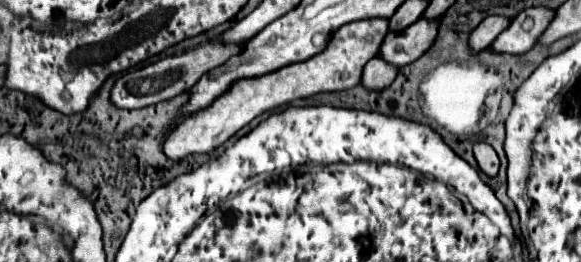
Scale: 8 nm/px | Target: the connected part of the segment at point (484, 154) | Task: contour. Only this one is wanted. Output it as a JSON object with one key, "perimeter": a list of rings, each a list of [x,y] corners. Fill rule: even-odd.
{"perimeter":[[[476,143],[474,145],[474,157],[476,157],[478,167],[480,167],[482,173],[486,173],[488,177],[496,177],[498,175],[500,159],[498,159],[496,151],[488,143]]]}

